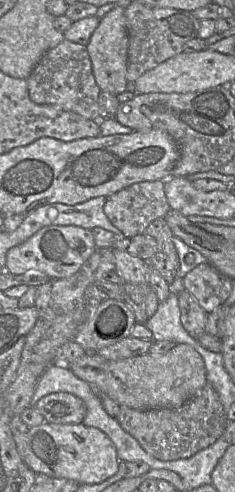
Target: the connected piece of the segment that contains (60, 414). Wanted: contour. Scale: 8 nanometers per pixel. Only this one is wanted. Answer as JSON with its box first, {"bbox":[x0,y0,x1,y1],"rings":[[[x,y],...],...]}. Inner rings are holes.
{"bbox":[35,392,86,424],"rings":[[[56,392],[42,397],[35,405],[48,423],[80,424],[86,415],[85,403],[67,392]]]}

